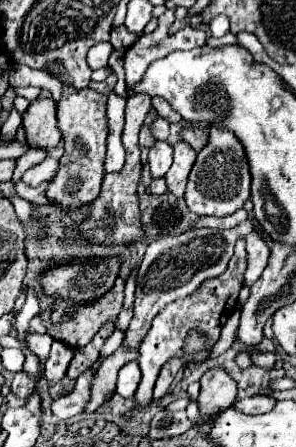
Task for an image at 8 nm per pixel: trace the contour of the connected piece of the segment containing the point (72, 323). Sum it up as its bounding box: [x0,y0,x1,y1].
[40,277,124,349]

